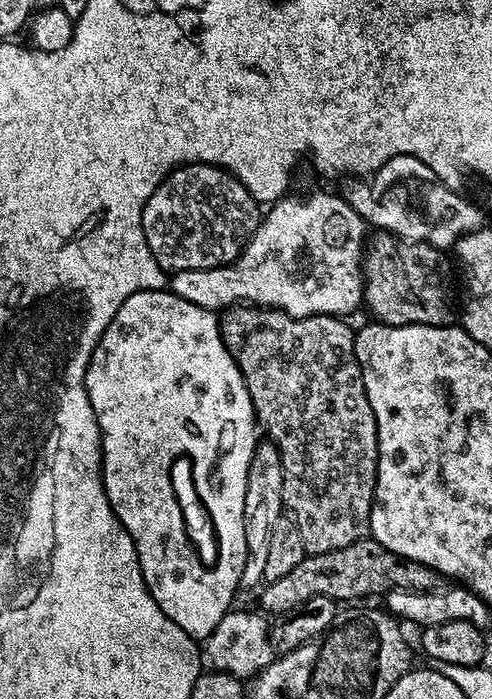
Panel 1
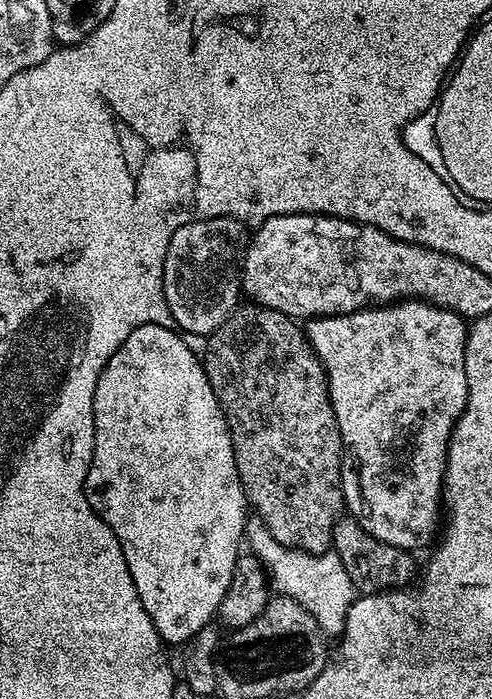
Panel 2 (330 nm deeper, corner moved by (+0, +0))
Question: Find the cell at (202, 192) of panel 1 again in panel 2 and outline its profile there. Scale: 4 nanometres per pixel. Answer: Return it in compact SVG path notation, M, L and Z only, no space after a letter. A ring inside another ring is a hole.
M232 216L195 220L174 230L164 259L164 297L172 312L172 324L189 336L211 336L242 300L242 253L246 248L246 225Z

